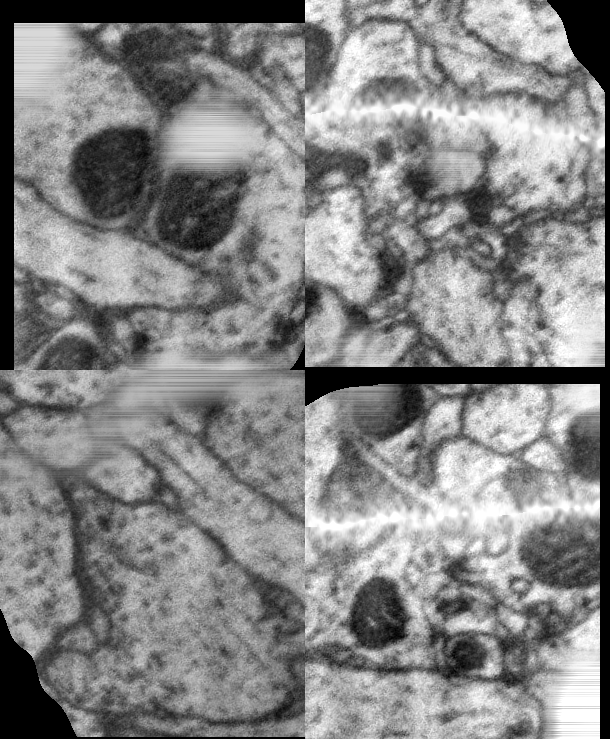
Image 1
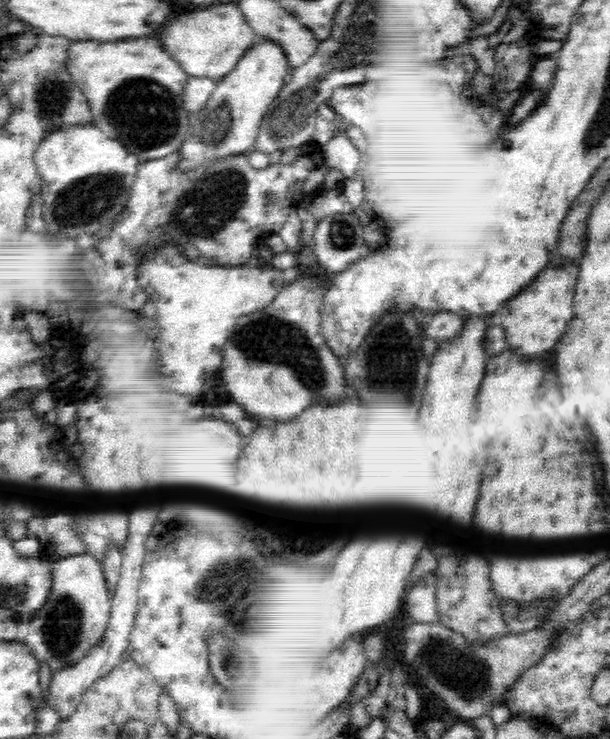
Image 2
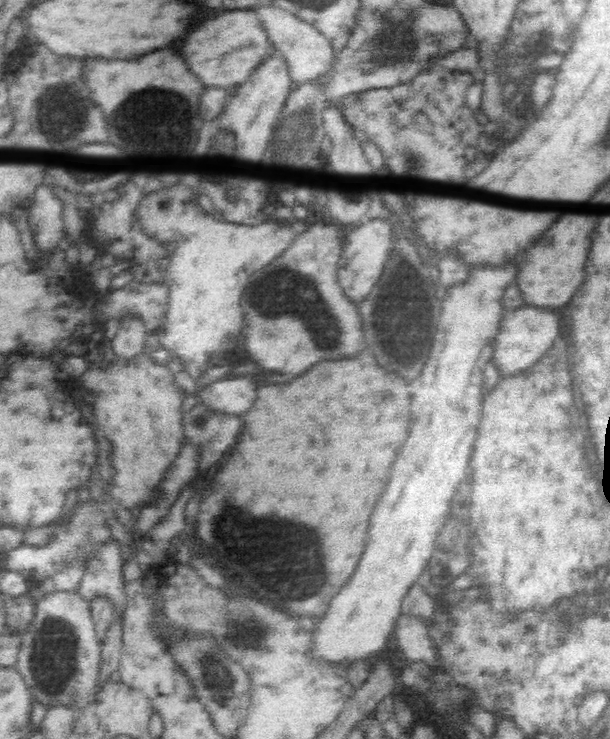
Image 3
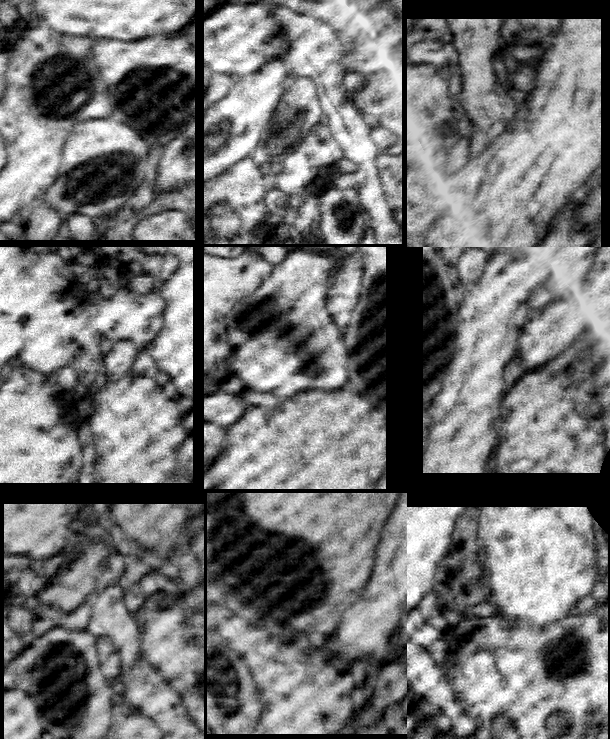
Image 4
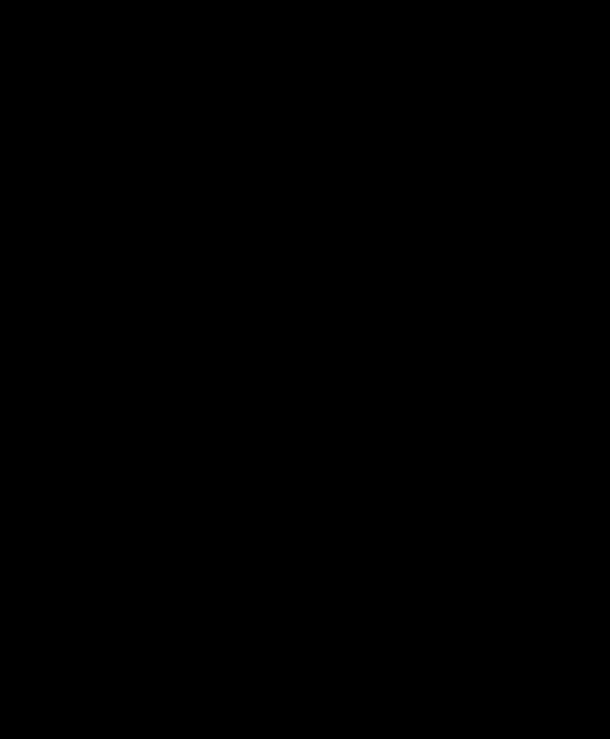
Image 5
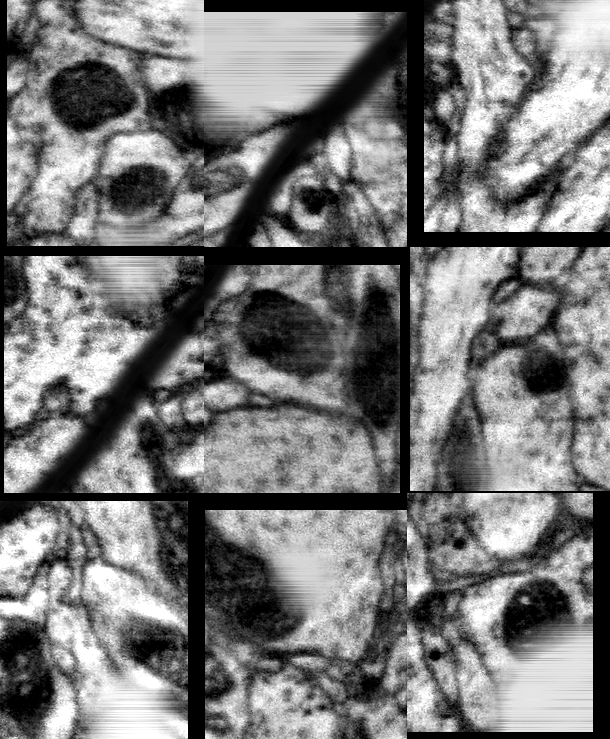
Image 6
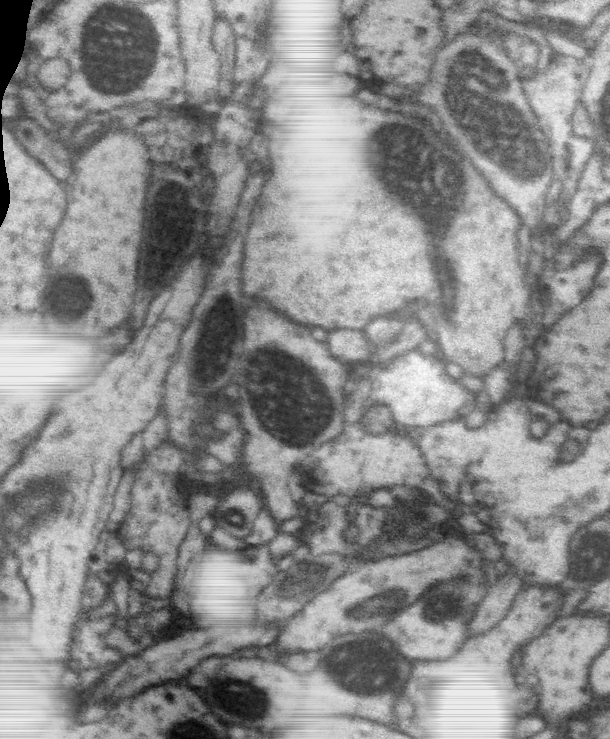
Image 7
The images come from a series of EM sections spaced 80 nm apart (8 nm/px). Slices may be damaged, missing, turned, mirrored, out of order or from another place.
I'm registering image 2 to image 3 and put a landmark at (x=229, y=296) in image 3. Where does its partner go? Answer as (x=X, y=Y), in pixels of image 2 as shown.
(x=218, y=339)

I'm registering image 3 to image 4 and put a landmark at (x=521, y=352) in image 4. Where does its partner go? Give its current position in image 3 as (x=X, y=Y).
(x=501, y=350)

